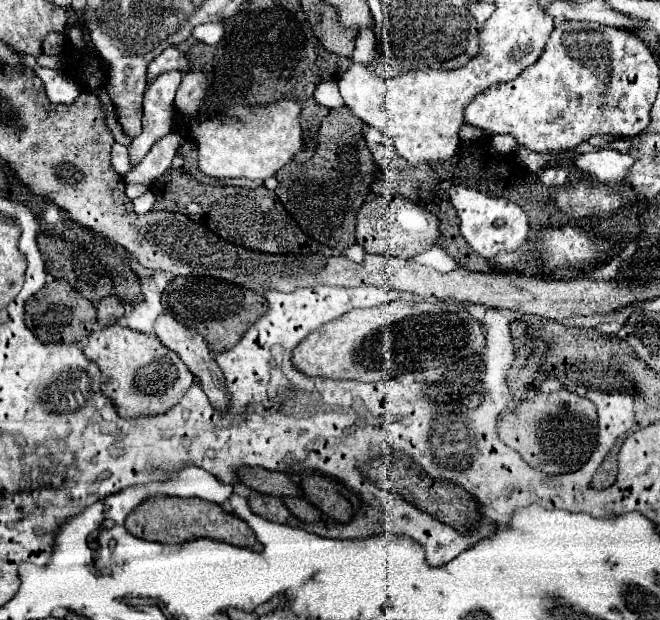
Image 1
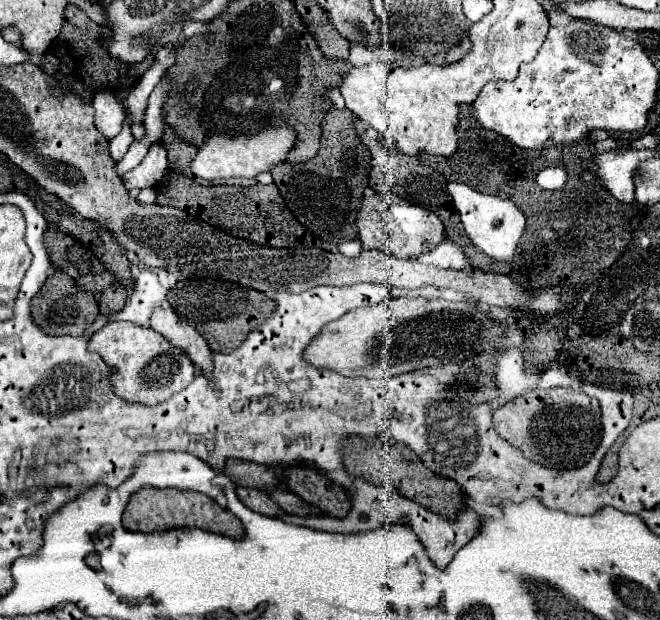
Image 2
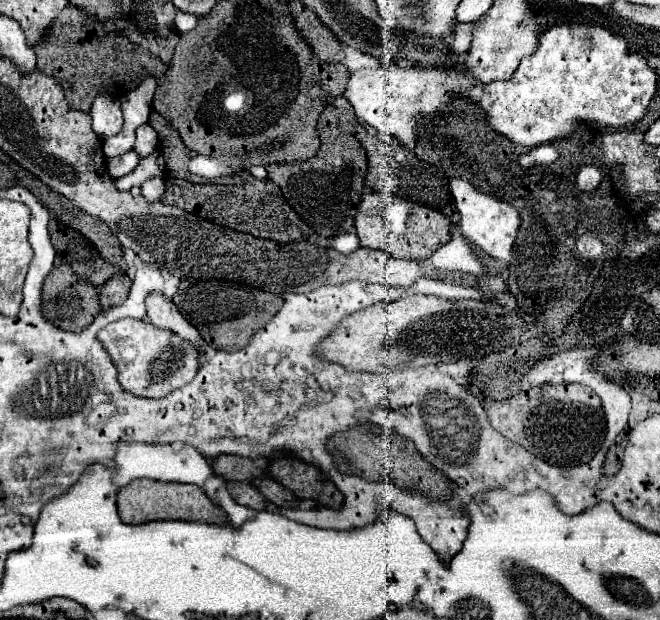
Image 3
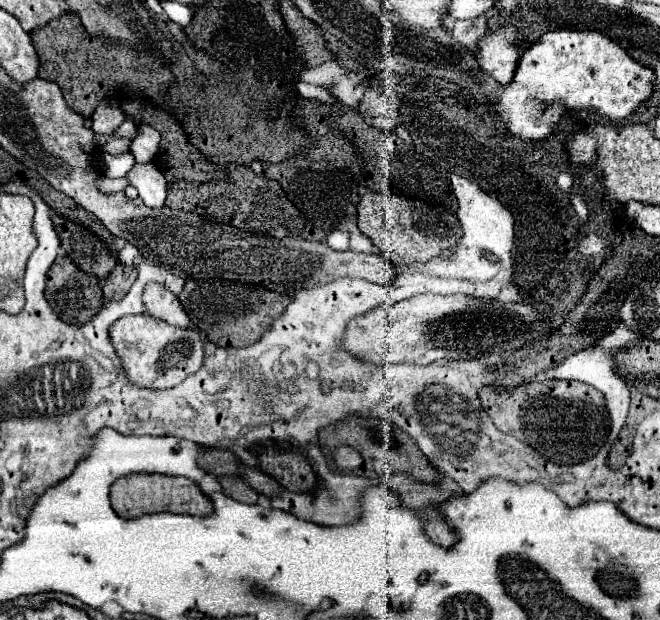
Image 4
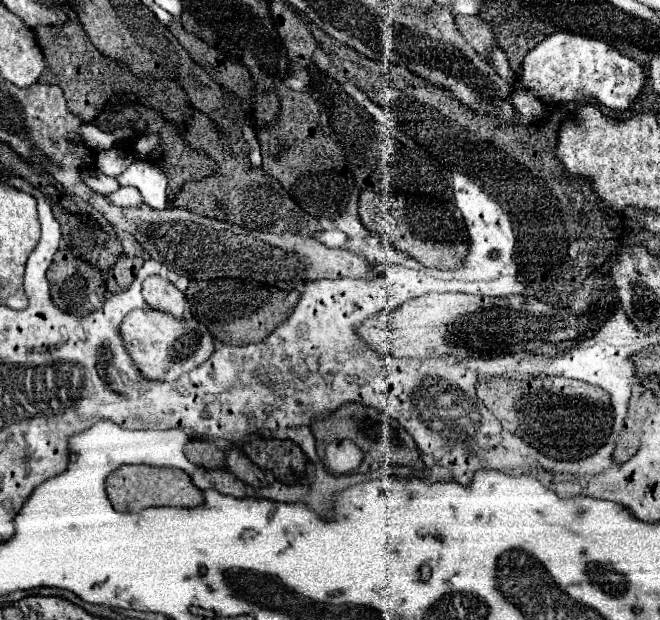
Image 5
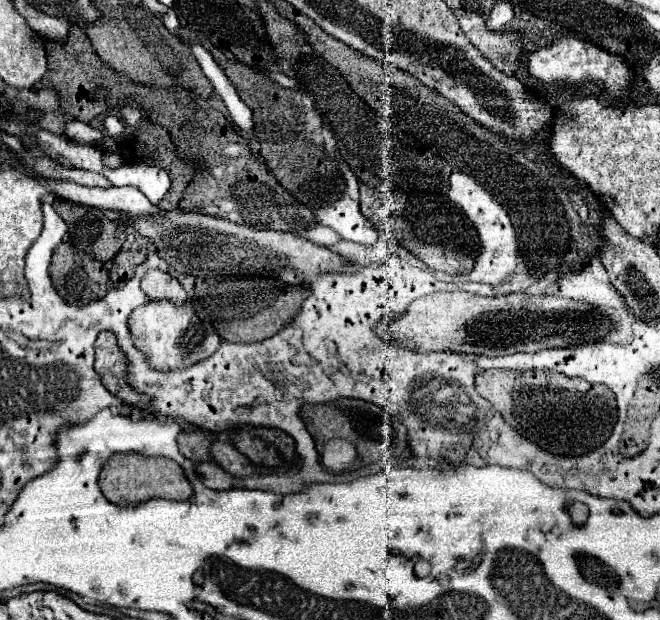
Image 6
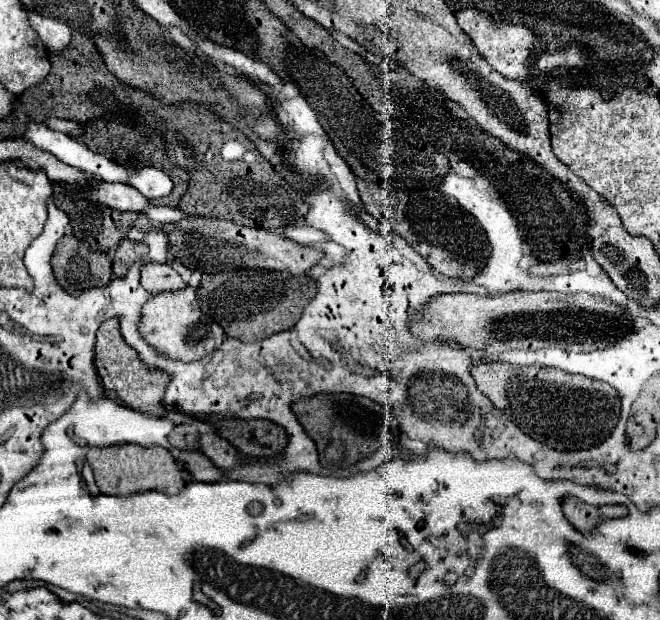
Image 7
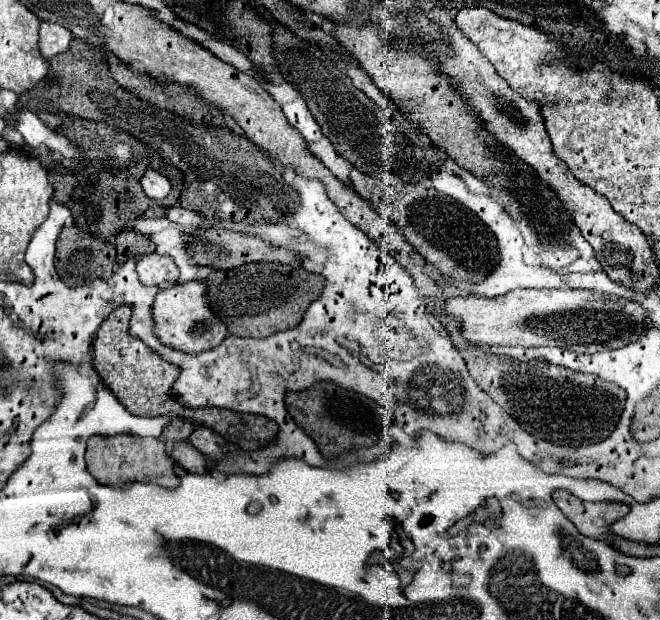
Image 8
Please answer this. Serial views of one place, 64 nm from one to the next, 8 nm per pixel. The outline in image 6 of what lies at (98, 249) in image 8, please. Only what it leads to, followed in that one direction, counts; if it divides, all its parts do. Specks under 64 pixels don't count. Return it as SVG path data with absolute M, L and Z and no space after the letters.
M68 242L54 250L48 272L56 292L68 304L84 306L106 296L108 272L104 264L76 252Z

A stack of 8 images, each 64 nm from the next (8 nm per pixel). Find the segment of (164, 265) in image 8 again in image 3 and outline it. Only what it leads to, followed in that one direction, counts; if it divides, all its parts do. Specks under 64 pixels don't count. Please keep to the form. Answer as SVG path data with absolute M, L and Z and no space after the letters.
M152 294L146 300L146 306L148 306L148 320L156 328L176 332L182 340L188 340L198 350L198 354L204 354L204 340L202 340L200 332L178 312L176 304L172 304L170 298Z

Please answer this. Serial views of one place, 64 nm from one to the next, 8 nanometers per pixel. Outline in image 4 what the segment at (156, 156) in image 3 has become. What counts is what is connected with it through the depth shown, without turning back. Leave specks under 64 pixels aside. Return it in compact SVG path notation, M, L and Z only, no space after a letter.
M102 178L100 180L100 190L102 192L118 192L118 190L124 190L128 186L128 178L118 178L118 180L112 180L112 178Z

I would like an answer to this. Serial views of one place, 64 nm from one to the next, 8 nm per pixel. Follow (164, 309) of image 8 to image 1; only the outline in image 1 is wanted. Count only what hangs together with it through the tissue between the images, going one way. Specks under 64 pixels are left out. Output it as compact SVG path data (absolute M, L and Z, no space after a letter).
M118 324L92 332L84 344L84 356L100 368L100 390L104 390L104 396L112 400L118 416L124 418L156 416L166 412L166 408L176 404L194 382L194 376L188 372L184 362L164 348L156 336L122 328Z

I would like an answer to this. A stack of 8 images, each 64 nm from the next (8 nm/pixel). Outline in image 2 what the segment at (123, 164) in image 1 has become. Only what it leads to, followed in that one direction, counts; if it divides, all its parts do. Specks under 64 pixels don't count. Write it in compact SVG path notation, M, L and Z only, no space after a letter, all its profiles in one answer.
M124 124L122 132L120 132L116 138L110 140L110 156L114 158L114 162L120 162L122 156L126 154L126 150L128 150L128 146L132 144L134 138L132 138L130 134L132 134L132 132L130 132L130 126Z

